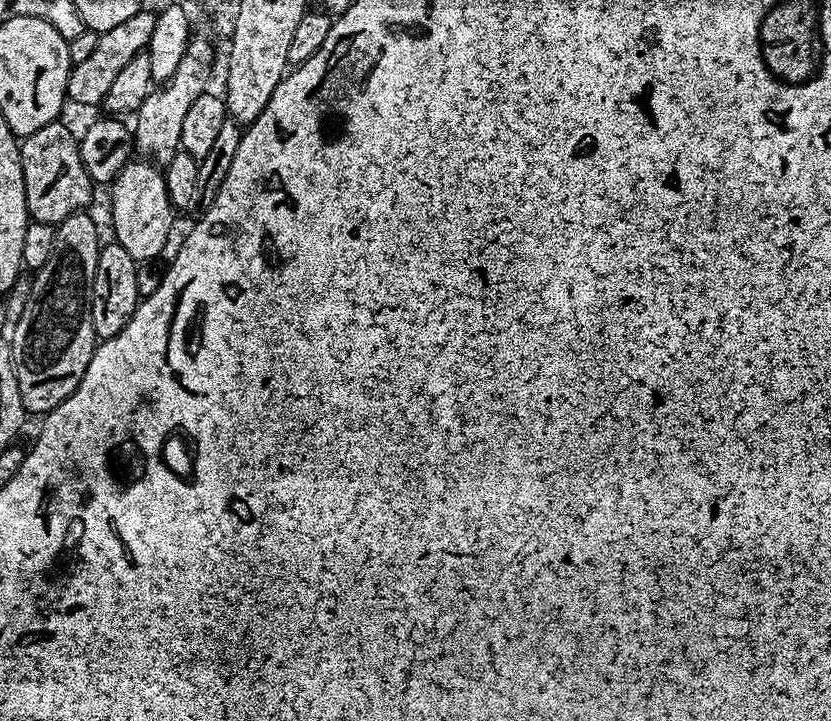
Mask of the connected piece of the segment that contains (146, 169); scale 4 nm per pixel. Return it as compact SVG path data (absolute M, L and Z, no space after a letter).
M133 159L110 185L112 228L116 231L115 243L120 244L130 258L138 262L152 262L168 244L174 209L168 197L163 171L155 163L144 160Z

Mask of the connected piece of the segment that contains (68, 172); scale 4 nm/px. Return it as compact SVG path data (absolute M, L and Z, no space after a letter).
M63 122L47 124L42 130L34 130L34 134L23 137L19 141L20 161L24 175L24 189L26 190L26 206L32 220L53 226L61 224L70 214L87 209L92 200L94 185L86 174L86 166L82 166L82 154L78 143L77 133L71 132Z

